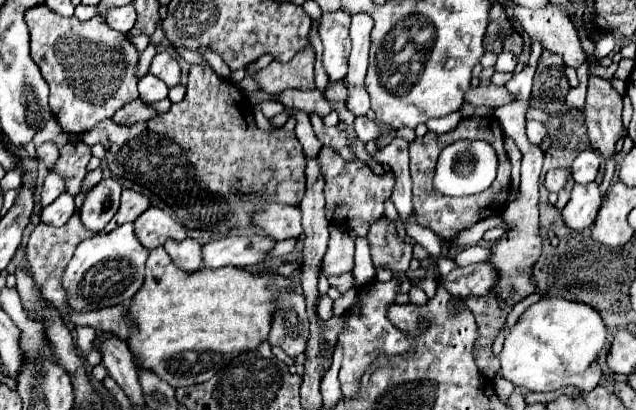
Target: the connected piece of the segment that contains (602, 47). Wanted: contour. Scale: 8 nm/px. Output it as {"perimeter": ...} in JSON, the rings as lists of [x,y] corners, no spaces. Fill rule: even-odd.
{"perimeter":[[[601,33],[601,37],[599,37],[599,41],[597,41],[597,45],[595,45],[595,51],[597,51],[597,55],[599,57],[605,57],[605,55],[609,55],[609,53],[613,53],[613,49],[615,49],[615,37],[613,37],[613,33]]]}

